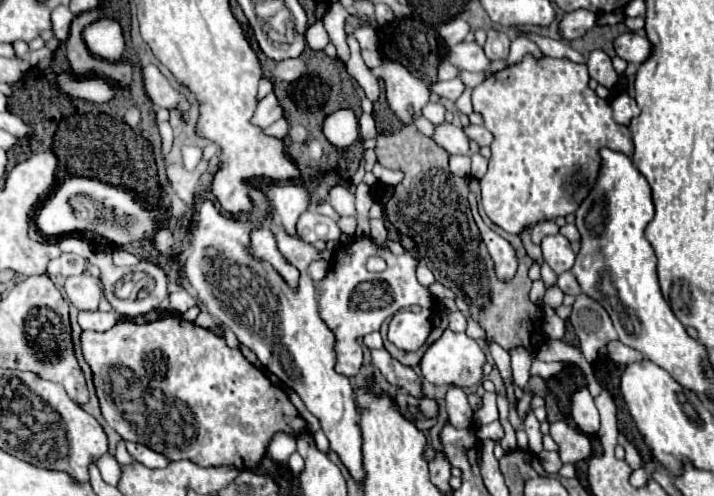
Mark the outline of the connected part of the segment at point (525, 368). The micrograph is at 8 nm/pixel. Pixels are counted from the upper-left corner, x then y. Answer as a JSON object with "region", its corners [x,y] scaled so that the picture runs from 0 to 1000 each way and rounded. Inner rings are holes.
{"region":[[[732,702],[716,706],[716,738],[718,738],[718,766],[727,782],[738,778],[741,766],[741,742],[749,726],[749,714],[738,714]]]}

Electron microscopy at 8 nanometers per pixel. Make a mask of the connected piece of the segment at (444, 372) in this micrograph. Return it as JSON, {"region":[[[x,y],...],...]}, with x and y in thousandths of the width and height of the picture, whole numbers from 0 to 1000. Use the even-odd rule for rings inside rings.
{"region":[[[626,661],[618,681],[606,698],[601,698],[595,718],[590,722],[587,742],[590,742],[592,762],[601,766],[604,774],[615,774],[615,778],[632,774],[632,778],[643,778],[643,782],[660,782],[674,770],[676,734],[679,734],[679,718],[676,718],[671,694],[665,685],[660,685],[654,673],[648,673],[648,669],[640,673]]]}

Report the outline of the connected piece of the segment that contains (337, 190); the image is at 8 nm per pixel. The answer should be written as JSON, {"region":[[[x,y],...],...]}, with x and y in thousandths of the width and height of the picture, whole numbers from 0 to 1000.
{"region":[[[486,375],[464,379],[458,403],[478,435],[497,435],[497,391]]]}

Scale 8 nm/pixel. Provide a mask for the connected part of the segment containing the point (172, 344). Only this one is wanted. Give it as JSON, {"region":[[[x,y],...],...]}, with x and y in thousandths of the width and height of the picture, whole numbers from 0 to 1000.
{"region":[[[231,637],[203,653],[167,645],[150,669],[116,665],[113,710],[127,738],[133,790],[150,855],[161,863],[172,887],[200,895],[239,927],[265,923],[279,940],[324,935],[335,948],[346,948],[366,931],[385,871],[396,867],[416,879],[427,863],[424,843],[399,790],[382,778],[335,706],[321,702],[315,681],[256,641]]]}

